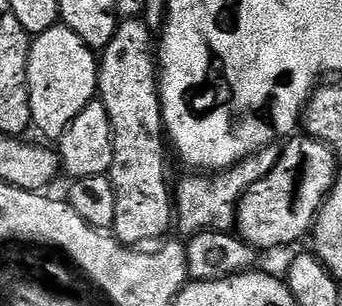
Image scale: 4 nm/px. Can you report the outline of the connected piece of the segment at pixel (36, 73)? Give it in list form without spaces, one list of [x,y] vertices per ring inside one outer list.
[[[56,25],[45,33],[34,36],[31,41],[31,52],[29,53],[29,109],[31,110],[31,122],[34,130],[40,131],[47,141],[57,141],[69,129],[73,117],[85,109],[91,100],[96,98],[99,89],[99,65],[96,52],[73,33],[73,29],[62,25]]]

